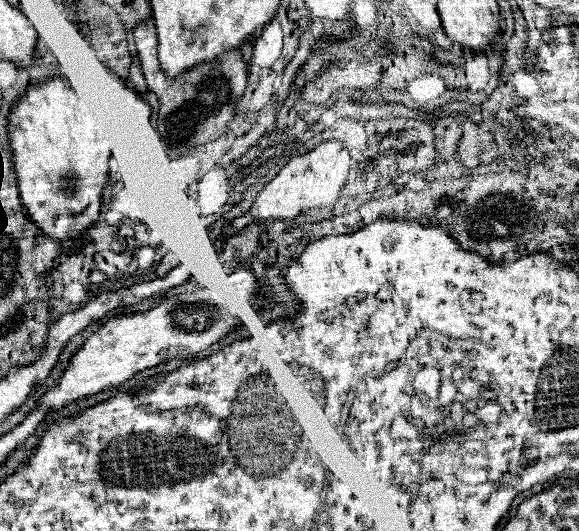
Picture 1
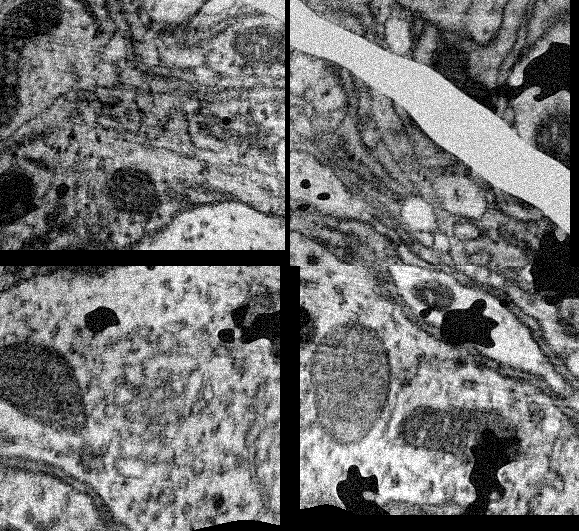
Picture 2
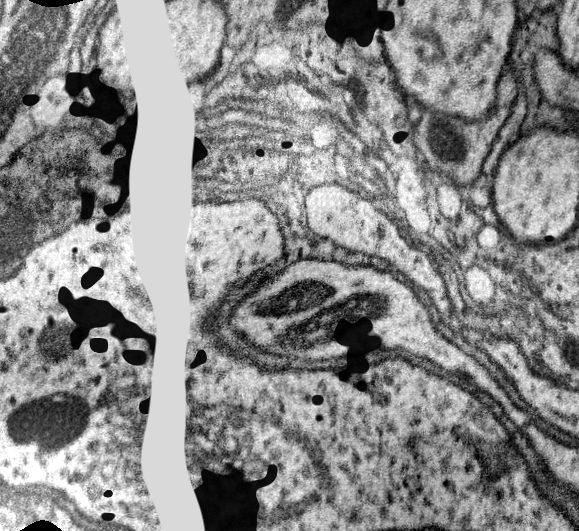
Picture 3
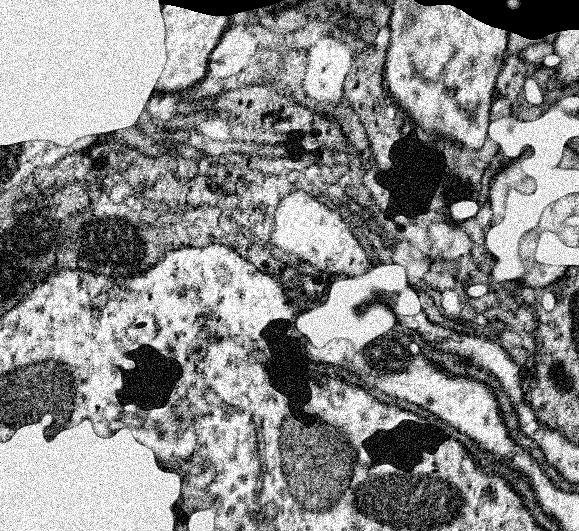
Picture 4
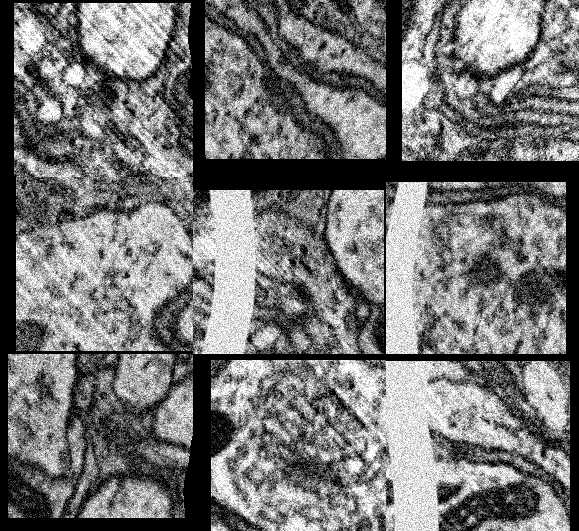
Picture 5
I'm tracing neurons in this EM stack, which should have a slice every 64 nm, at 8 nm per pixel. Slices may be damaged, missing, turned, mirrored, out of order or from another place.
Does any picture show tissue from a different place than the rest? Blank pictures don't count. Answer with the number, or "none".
none

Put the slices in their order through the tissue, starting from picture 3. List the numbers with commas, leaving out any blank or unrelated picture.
3, 5, 4, 1, 2

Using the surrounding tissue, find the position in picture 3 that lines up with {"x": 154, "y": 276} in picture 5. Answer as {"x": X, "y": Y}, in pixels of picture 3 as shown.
{"x": 239, "y": 272}

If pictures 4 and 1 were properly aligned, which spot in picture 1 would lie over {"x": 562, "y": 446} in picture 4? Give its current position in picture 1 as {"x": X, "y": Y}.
{"x": 12, "y": 392}

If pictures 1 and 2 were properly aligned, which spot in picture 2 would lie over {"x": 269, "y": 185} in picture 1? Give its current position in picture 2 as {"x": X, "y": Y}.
{"x": 350, "y": 196}

